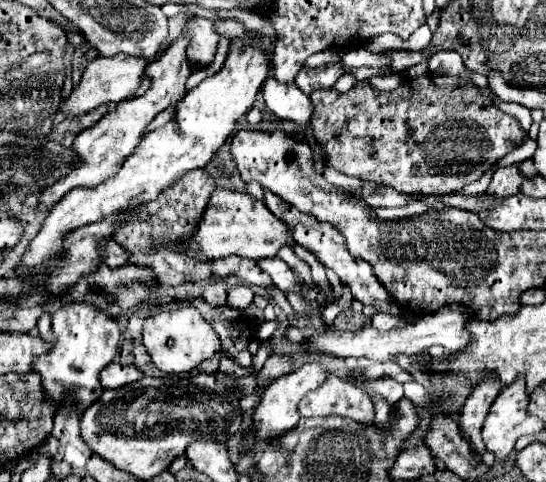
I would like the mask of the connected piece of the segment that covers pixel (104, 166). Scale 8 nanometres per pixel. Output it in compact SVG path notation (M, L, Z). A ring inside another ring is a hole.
M179 36L177 42L159 58L147 64L145 76L151 80L151 88L135 98L127 98L121 104L117 104L115 110L111 110L109 114L105 114L97 124L93 124L91 128L83 130L75 142L73 148L77 150L81 162L77 168L73 168L73 172L59 180L57 184L45 188L41 192L39 202L49 210L53 204L57 204L57 200L61 200L65 196L65 192L77 188L77 186L93 186L93 184L101 184L105 182L109 176L113 176L113 172L117 172L117 168L123 164L123 160L127 156L131 156L137 148L137 144L143 140L149 122L163 110L167 110L173 104L179 104L185 98L185 82L191 76L189 64L187 64L187 56L185 56L185 44L187 44L187 36Z

